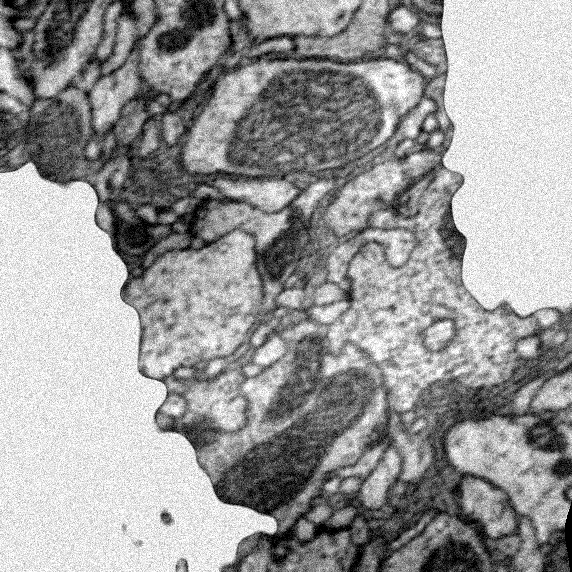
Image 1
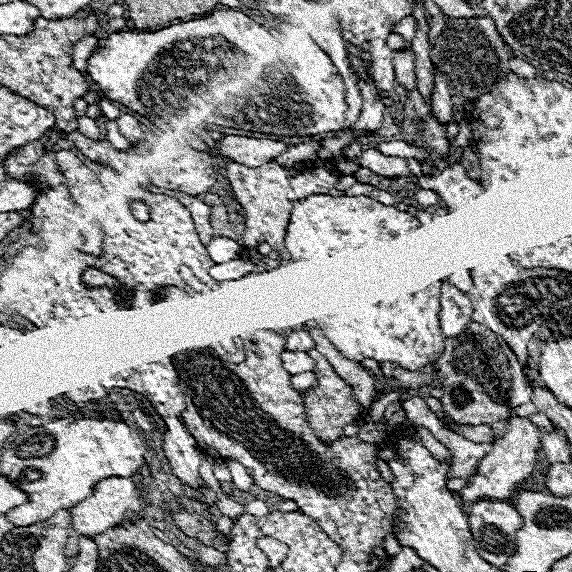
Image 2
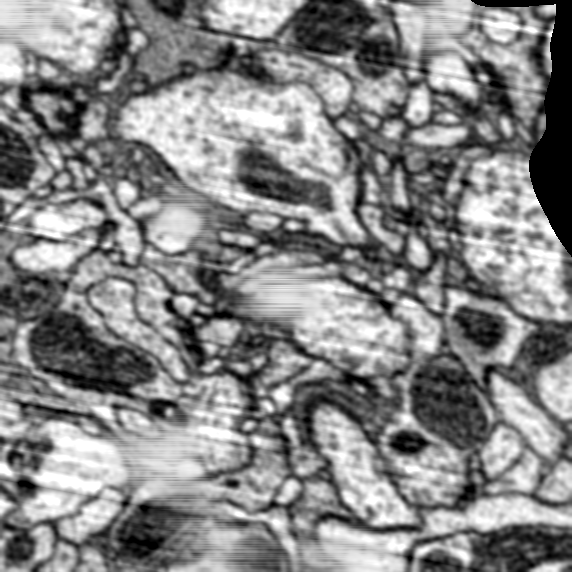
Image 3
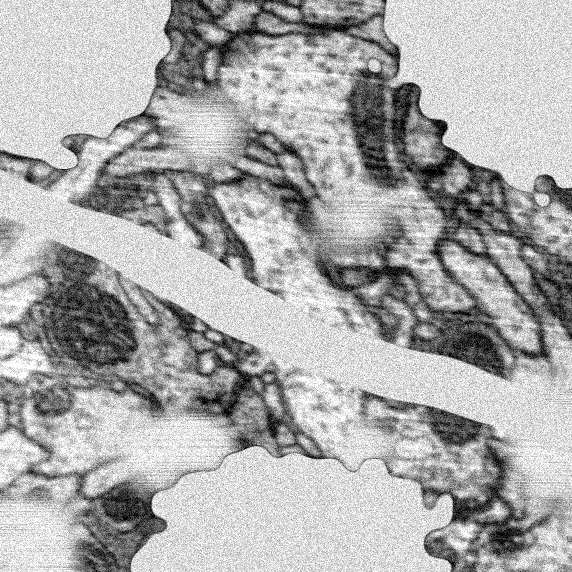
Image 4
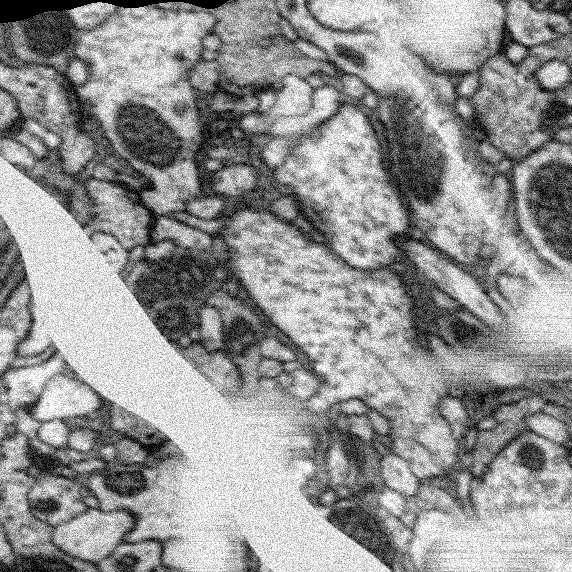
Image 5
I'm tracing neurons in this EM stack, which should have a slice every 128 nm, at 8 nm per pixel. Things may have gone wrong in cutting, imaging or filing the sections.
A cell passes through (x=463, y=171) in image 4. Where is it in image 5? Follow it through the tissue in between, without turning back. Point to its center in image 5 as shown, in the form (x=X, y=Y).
(x=492, y=201)

